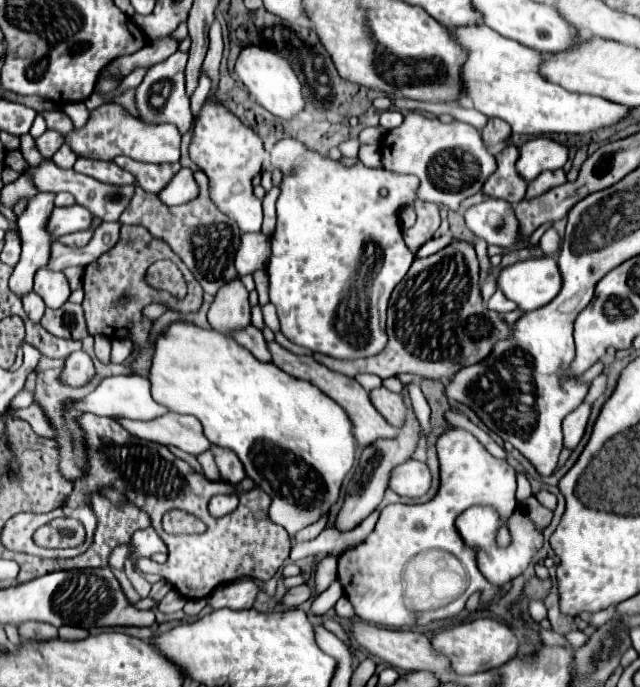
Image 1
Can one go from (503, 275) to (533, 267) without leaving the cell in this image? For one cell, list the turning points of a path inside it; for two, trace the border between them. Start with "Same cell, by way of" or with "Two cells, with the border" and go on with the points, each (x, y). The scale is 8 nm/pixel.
Same cell, by way of (518, 271)

